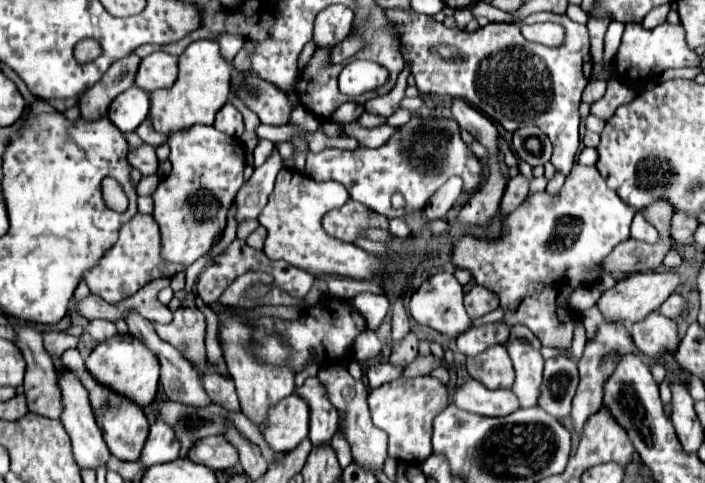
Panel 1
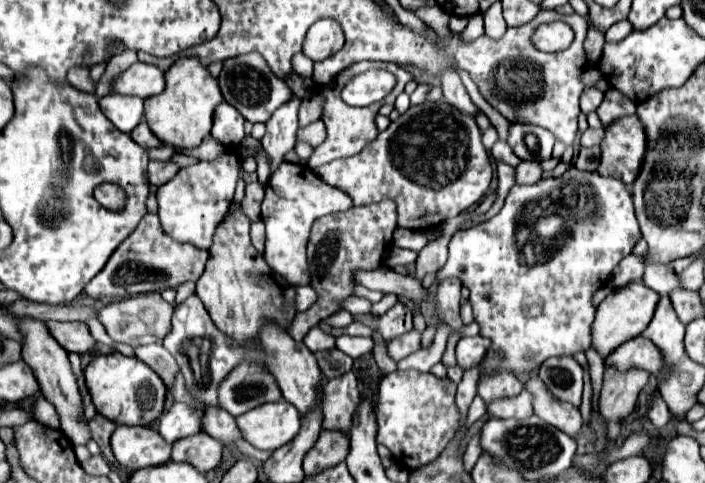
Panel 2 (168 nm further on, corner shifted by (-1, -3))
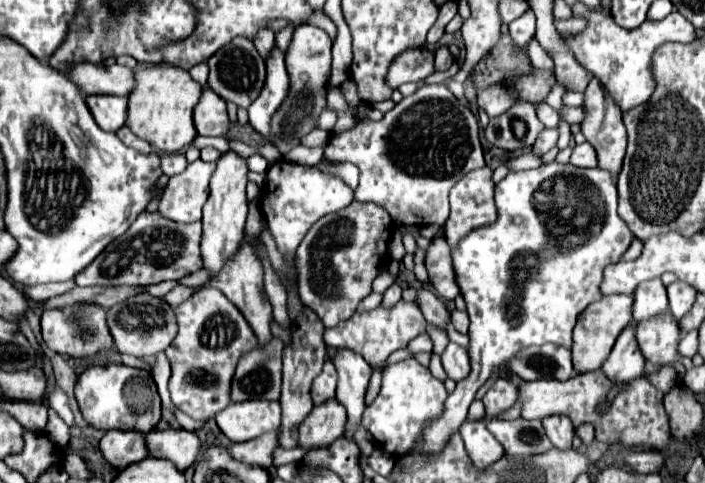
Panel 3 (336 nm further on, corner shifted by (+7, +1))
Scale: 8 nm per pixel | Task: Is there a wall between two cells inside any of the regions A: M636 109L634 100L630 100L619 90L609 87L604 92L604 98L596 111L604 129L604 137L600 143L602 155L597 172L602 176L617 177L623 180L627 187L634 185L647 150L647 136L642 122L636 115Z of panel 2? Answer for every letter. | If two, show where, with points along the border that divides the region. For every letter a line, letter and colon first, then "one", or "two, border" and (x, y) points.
A: two, border (635, 115), (623, 116), (604, 129)

